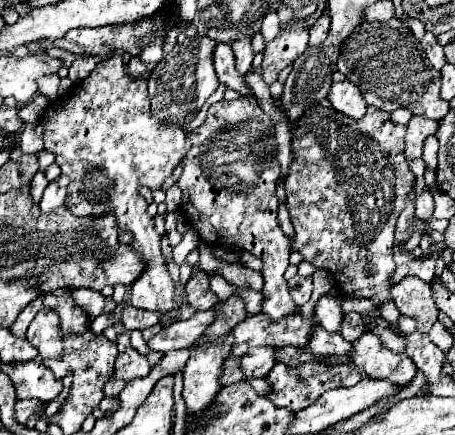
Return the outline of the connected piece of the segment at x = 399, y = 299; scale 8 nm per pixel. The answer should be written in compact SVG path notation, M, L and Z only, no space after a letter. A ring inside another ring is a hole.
M403 278L399 284L393 284L391 298L403 316L409 316L417 322L419 332L425 334L431 330L439 310L431 298L427 282L419 278Z

